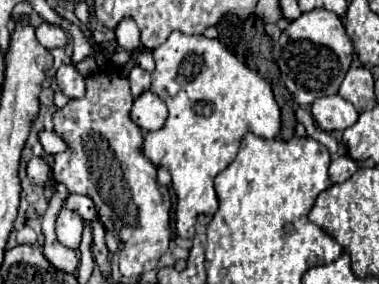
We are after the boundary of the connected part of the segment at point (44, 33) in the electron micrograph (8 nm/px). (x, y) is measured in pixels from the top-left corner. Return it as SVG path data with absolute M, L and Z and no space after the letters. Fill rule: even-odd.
M40 23L36 27L36 39L46 49L64 47L66 45L66 31L60 29L60 27L56 27L56 25L50 25L50 23Z

